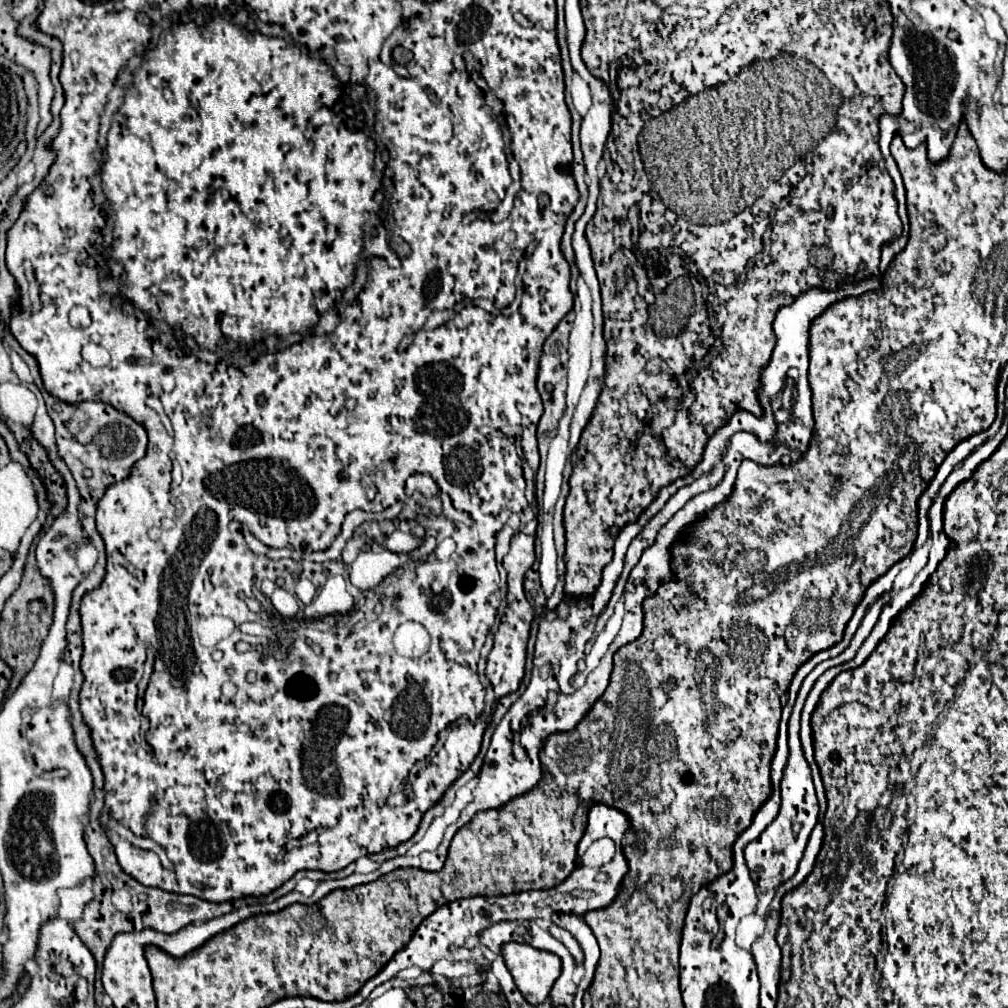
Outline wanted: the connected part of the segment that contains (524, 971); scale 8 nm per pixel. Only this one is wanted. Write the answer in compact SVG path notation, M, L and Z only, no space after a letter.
M509 942L503 946L503 958L505 958L505 964L507 964L519 992L523 994L523 998L527 998L527 1002L541 1004L543 998L549 998L555 980L561 976L561 958L559 956L555 956L551 952L535 950L529 944Z

